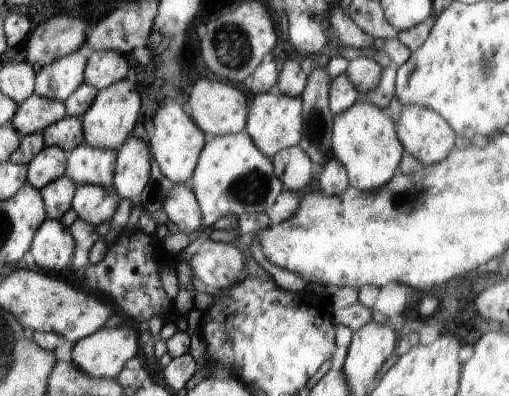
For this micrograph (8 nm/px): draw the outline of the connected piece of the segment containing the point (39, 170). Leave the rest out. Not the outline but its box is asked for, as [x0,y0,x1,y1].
[29,146,69,191]

